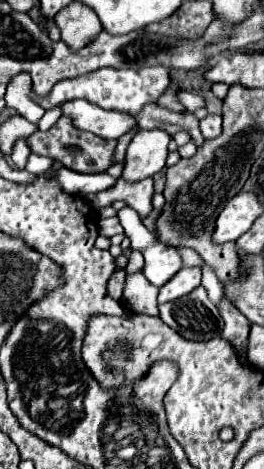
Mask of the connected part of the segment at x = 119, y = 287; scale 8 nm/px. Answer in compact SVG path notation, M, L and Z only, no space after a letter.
M121 271L121 273L113 273L111 275L111 279L109 279L109 295L113 297L113 299L121 299L121 293L123 293L123 285L125 285L125 271Z

